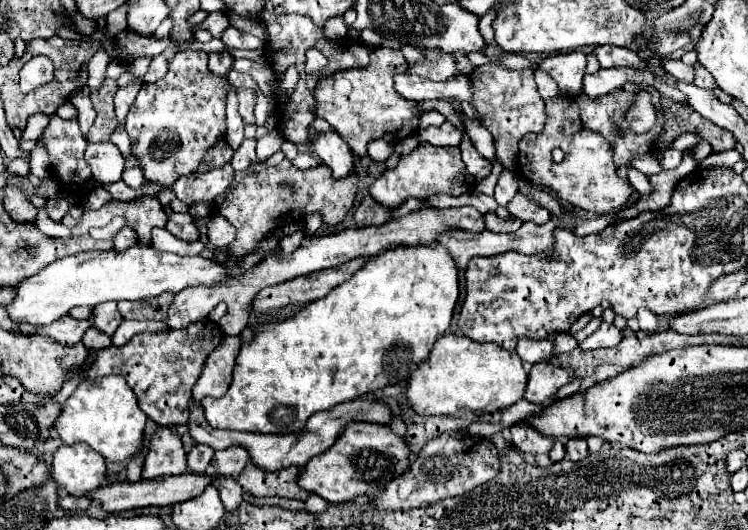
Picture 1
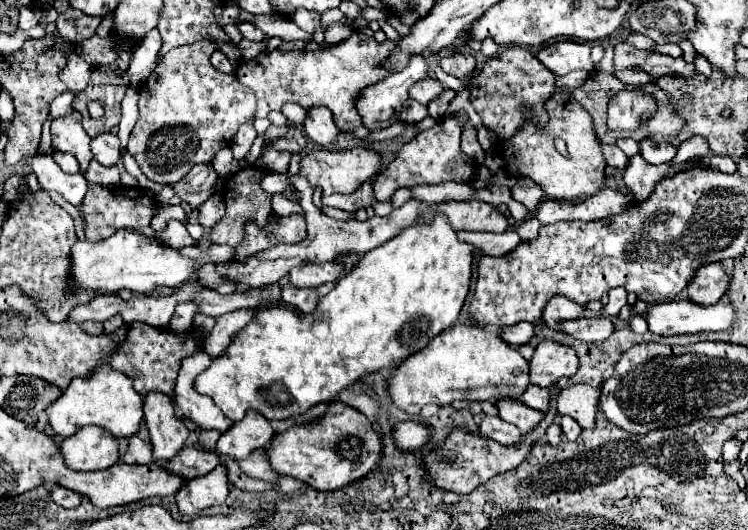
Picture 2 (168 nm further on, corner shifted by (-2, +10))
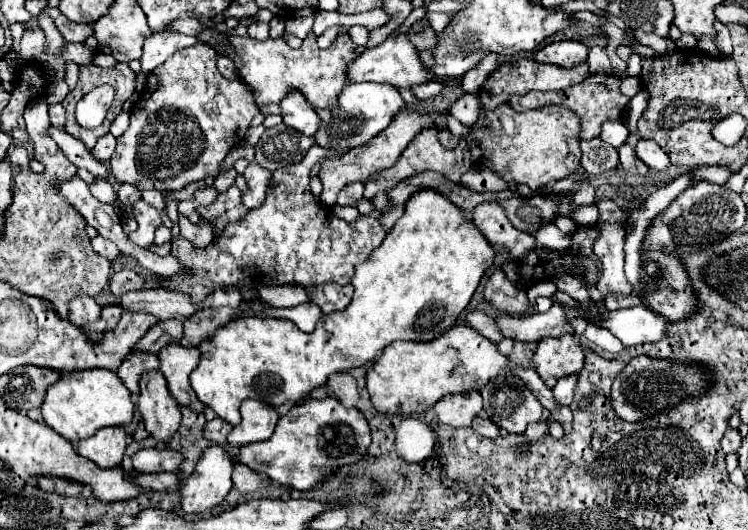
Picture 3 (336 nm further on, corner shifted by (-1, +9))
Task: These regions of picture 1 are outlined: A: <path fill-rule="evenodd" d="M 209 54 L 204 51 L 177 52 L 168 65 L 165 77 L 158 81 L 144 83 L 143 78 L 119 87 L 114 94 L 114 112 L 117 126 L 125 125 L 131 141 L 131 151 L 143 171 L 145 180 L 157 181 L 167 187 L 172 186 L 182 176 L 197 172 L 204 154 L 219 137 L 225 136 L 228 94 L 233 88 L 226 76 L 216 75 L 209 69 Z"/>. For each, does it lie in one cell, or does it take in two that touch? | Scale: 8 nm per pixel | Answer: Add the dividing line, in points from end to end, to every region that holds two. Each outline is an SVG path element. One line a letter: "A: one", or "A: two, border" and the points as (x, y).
A: two, border (143, 82), (126, 113), (125, 124)

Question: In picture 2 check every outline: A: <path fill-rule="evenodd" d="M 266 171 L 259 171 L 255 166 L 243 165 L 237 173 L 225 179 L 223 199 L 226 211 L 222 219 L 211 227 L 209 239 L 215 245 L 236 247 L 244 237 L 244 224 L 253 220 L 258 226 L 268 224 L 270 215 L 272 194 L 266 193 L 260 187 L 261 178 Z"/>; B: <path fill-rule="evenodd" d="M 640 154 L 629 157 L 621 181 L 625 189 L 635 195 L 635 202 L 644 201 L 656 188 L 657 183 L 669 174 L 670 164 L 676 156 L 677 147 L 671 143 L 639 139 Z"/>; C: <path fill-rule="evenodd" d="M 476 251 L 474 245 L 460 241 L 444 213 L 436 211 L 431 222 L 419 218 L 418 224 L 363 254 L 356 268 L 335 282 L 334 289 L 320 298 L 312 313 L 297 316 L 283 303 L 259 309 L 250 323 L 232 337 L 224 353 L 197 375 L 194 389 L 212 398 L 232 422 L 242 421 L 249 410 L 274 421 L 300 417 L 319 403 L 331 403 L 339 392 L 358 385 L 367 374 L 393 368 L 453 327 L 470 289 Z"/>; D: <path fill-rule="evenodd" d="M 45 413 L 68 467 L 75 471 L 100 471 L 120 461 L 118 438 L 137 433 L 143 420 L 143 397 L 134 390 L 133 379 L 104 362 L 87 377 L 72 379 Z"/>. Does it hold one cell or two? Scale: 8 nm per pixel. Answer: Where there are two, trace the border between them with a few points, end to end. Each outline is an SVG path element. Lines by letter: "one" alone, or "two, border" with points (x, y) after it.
A: one
B: two, border (640, 154), (651, 164), (668, 164)
C: one
D: two, border (117, 438), (109, 430), (101, 426), (87, 424), (73, 435), (60, 441)

